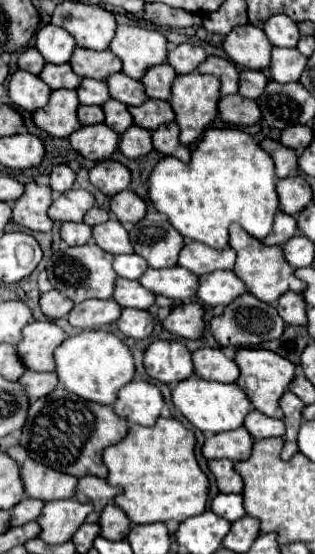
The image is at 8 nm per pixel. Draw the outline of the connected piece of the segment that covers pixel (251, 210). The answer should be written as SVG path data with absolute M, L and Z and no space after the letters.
M209 128L191 152L189 164L173 156L157 162L149 176L149 198L185 238L221 250L227 246L227 230L233 222L239 222L259 240L271 232L273 218L279 212L275 178L271 156L249 134L235 128Z

